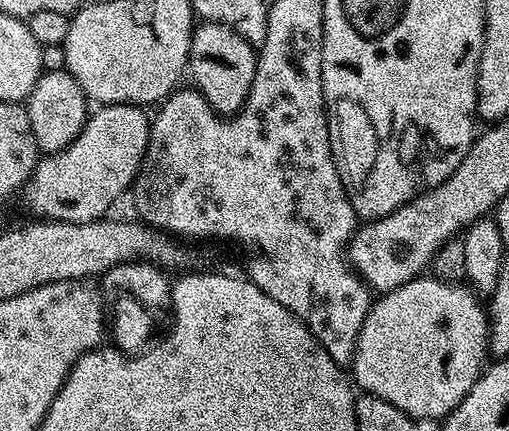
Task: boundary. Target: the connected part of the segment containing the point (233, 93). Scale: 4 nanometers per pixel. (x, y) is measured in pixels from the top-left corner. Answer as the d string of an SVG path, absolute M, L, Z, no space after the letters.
M201 22L194 27L189 47L188 75L201 96L217 111L218 117L234 116L245 105L257 73L259 52L242 36L222 24Z

